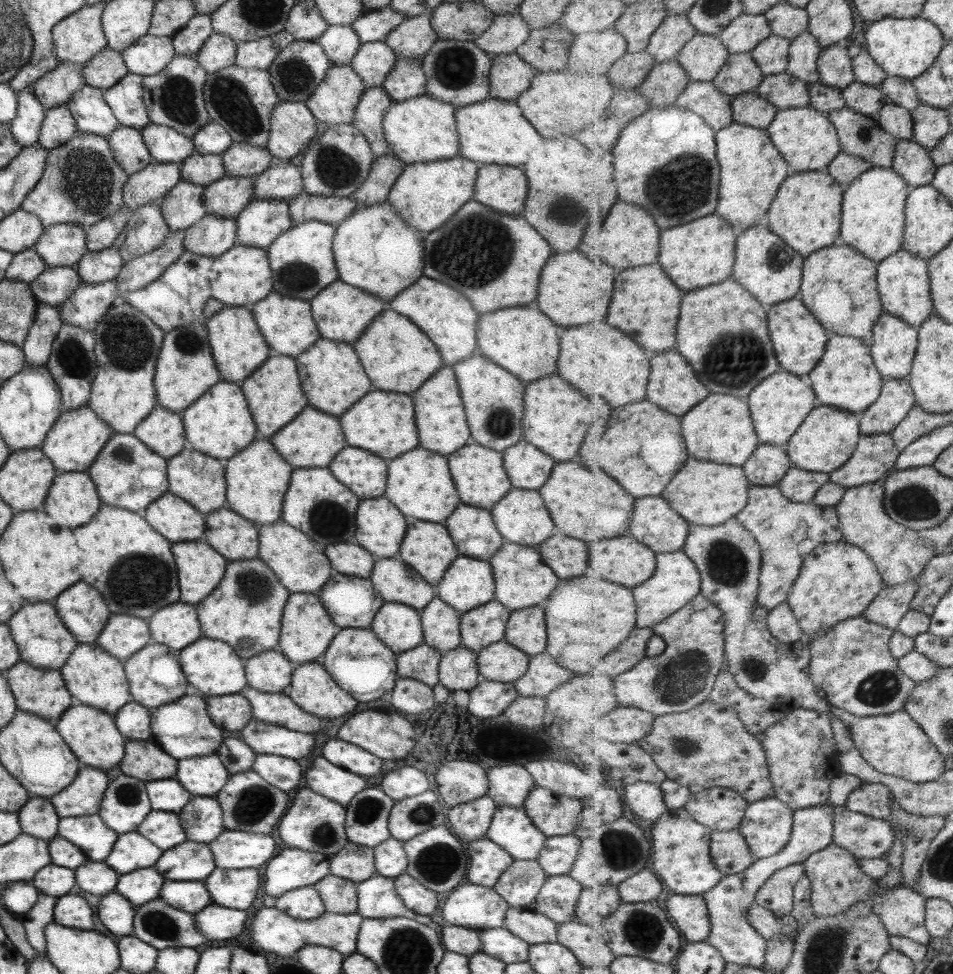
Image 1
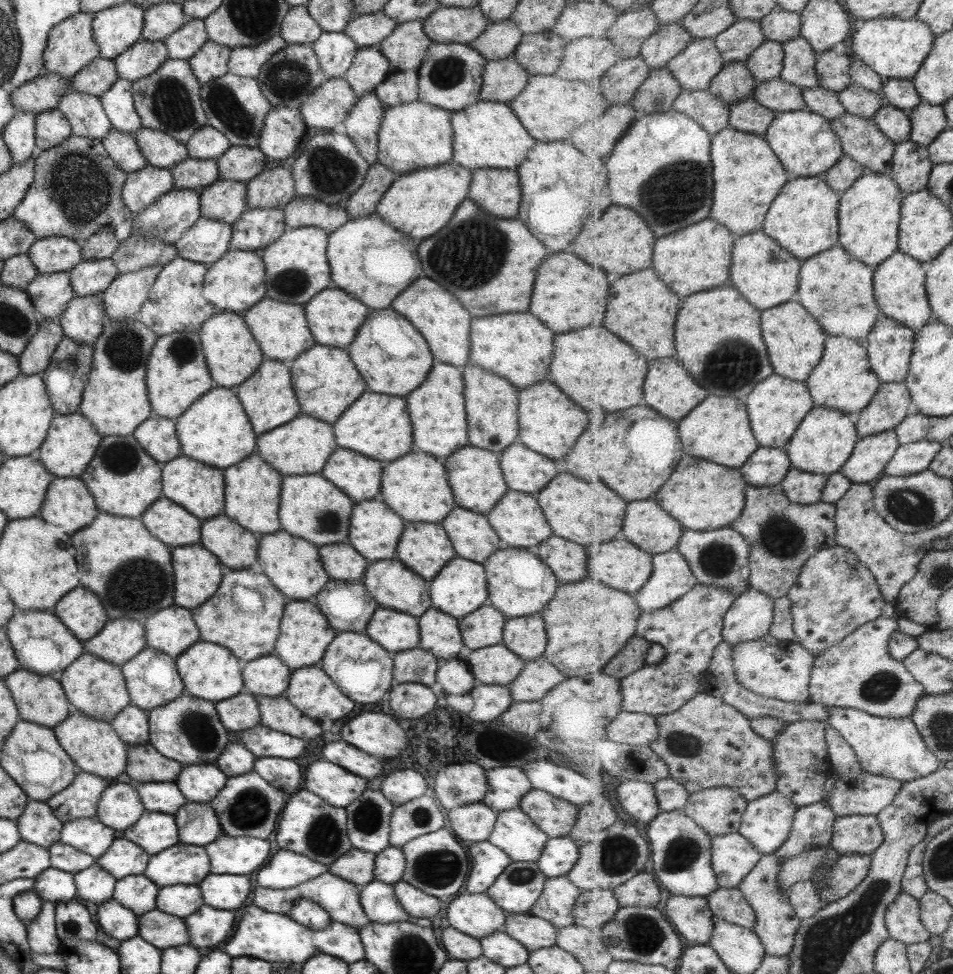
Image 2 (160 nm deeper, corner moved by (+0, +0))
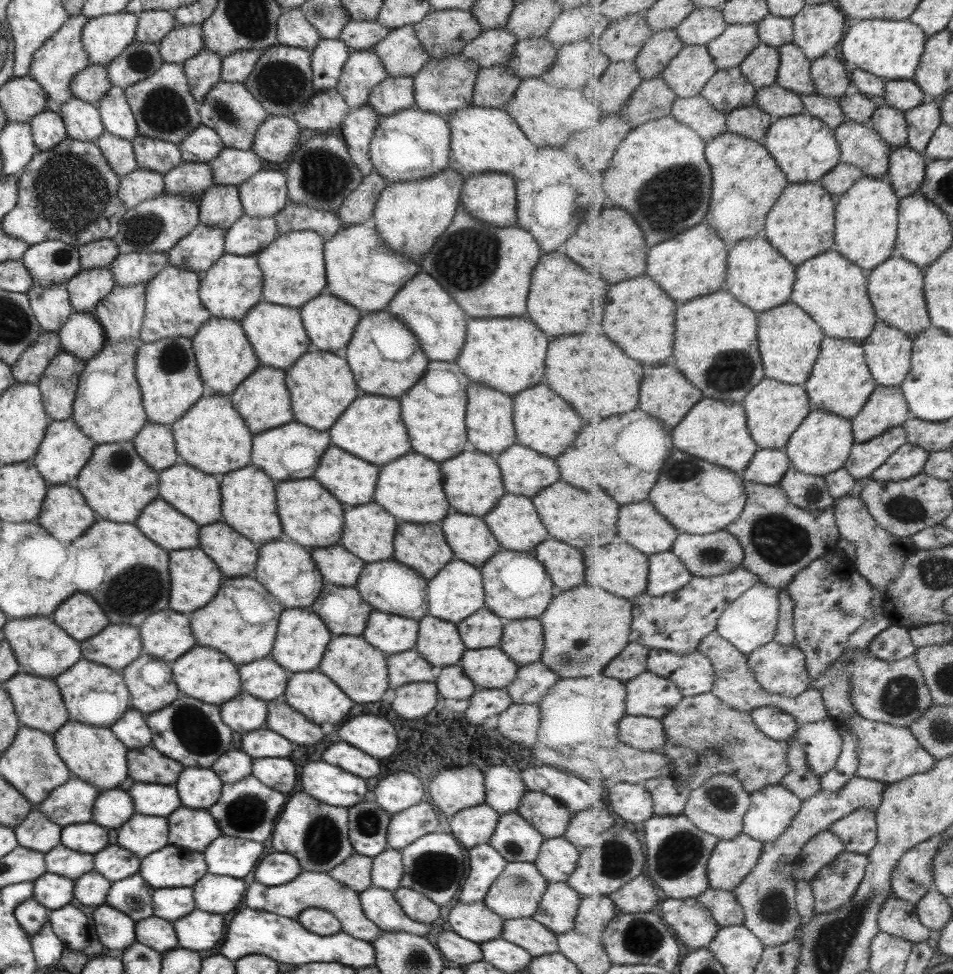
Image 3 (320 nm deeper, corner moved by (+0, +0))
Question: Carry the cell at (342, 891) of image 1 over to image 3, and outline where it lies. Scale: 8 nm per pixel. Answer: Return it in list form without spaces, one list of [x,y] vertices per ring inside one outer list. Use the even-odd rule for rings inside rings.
[[[302,870],[288,883],[272,887],[266,887],[253,881],[249,885],[249,888],[245,890],[243,904],[247,908],[271,912],[277,916],[284,916],[291,920],[296,920],[299,913],[306,908],[320,908],[321,910],[330,912],[340,922],[341,930],[345,934],[357,940],[364,940],[370,944],[382,933],[382,930],[379,930],[377,926],[365,918],[358,899],[358,892],[329,878],[325,872]]]

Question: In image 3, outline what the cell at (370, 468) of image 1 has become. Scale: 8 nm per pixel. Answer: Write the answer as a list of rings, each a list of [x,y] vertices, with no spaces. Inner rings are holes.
[[[329,444],[318,460],[317,468],[312,474],[315,479],[335,500],[345,507],[356,507],[371,502],[375,480],[377,480],[377,466],[367,464],[360,458],[347,454],[344,450]]]

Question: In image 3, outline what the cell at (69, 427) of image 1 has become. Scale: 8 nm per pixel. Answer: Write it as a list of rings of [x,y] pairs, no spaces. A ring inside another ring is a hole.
[[[70,418],[51,420],[45,429],[43,440],[31,458],[32,465],[47,484],[67,484],[75,487],[76,476],[85,465],[85,461],[91,456],[93,447],[93,442],[80,431],[80,428],[77,428]]]

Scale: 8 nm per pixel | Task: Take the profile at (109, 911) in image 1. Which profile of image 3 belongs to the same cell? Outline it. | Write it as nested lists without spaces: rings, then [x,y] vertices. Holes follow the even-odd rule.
[[[109,905],[98,906],[92,912],[94,932],[107,952],[121,954],[134,943],[134,920]]]

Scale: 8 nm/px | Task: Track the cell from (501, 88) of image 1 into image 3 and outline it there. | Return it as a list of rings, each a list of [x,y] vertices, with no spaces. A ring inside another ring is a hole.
[[[505,65],[479,69],[472,90],[471,105],[502,109],[511,100],[520,78],[508,74]]]

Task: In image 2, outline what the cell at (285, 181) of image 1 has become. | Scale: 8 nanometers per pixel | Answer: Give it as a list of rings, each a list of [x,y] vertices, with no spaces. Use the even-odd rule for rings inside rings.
[[[266,168],[245,183],[245,206],[249,208],[283,208],[293,198],[294,182],[283,168]]]

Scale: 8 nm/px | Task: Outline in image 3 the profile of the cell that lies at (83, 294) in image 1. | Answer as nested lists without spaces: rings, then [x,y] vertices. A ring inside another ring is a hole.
[[[72,312],[57,332],[60,350],[87,362],[104,346],[104,332],[93,312]]]

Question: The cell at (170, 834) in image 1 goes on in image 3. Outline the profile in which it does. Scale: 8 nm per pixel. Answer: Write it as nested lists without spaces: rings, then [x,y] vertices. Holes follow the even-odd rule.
[[[134,812],[117,829],[116,844],[141,861],[151,852],[167,846],[167,835],[166,817],[143,816]]]

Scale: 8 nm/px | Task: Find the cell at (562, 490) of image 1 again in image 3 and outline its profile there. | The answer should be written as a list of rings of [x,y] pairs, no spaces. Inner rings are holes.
[[[555,482],[546,486],[531,498],[539,521],[549,534],[549,538],[559,538],[569,546],[597,546],[611,544],[617,536],[617,522],[621,504],[615,502],[607,492],[581,492],[565,482]]]

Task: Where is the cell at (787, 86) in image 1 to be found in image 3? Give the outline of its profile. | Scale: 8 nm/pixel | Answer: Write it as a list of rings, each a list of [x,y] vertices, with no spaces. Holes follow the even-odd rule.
[[[777,84],[758,89],[755,100],[757,107],[773,118],[803,115],[805,104],[800,94]]]

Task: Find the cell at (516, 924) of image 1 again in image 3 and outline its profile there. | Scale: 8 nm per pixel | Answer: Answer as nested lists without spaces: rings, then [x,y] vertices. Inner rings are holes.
[[[531,917],[504,920],[500,937],[527,951],[530,957],[558,952],[556,935]]]

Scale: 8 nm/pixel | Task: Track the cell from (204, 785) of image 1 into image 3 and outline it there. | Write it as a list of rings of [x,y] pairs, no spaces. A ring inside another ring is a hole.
[[[184,767],[173,785],[180,806],[207,811],[217,802],[222,782],[210,768]]]

